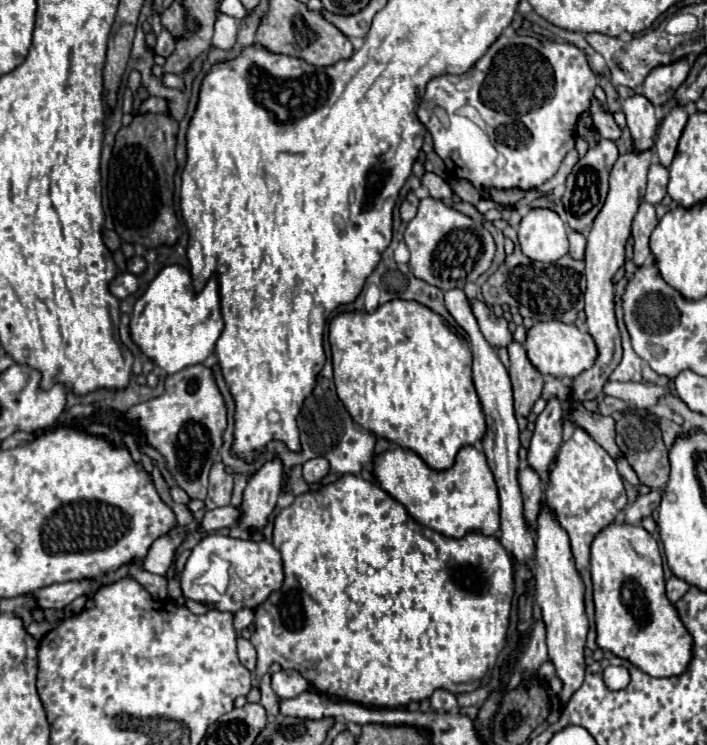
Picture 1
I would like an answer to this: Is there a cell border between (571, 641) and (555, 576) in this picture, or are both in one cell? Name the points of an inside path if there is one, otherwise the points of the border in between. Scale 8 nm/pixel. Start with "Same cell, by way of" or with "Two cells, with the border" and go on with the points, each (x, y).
Same cell, by way of (564, 602)

